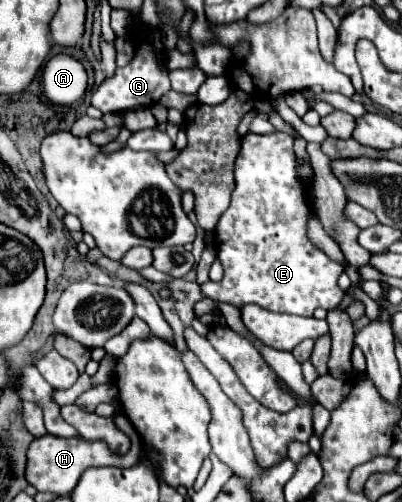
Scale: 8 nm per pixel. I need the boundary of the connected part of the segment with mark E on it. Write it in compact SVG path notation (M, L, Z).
M247 133L245 137L241 137L241 149L239 149L239 155L235 159L235 191L231 193L231 209L225 211L225 215L221 215L219 223L217 223L217 229L215 229L215 235L217 235L217 259L221 261L223 269L225 269L225 275L221 281L217 283L205 283L201 285L201 291L209 297L209 299L215 299L215 301L225 301L225 303L233 303L237 307L245 305L245 303L257 303L259 307L263 309L269 309L269 311L275 311L275 313L289 313L289 315L301 315L301 317L313 317L313 311L317 307L323 307L323 309L333 309L341 303L343 299L343 291L339 289L337 285L337 279L339 275L343 273L343 265L333 261L325 251L321 251L319 247L315 247L309 237L307 237L307 225L311 219L317 219L317 213L307 205L305 201L305 183L297 177L297 157L293 153L293 139L287 135L287 133L269 133L269 135L255 135L255 133Z

